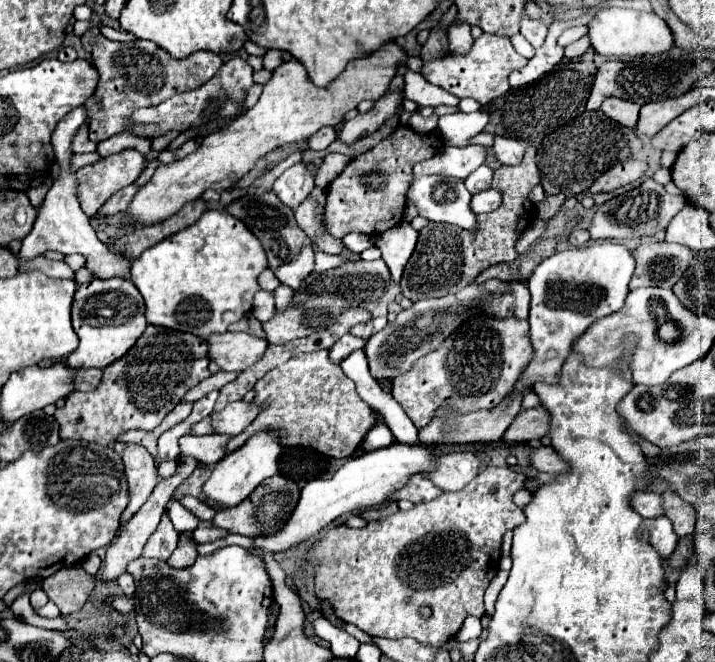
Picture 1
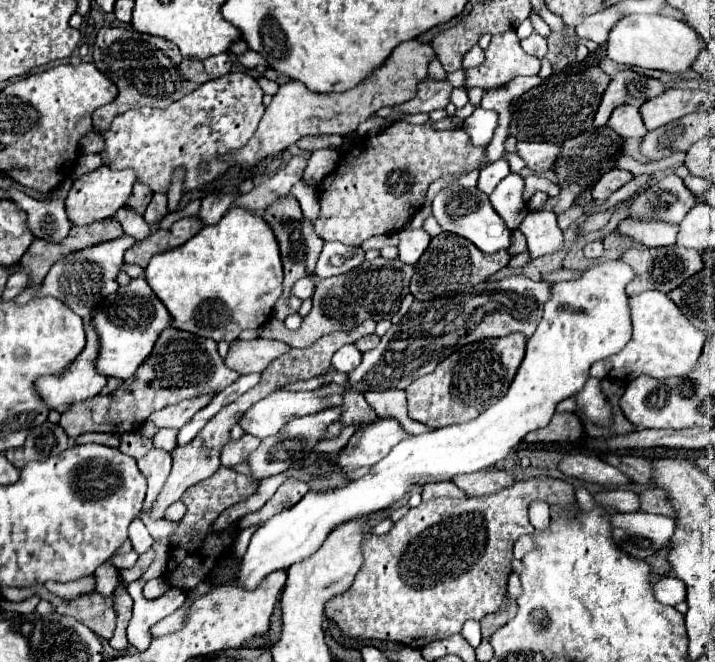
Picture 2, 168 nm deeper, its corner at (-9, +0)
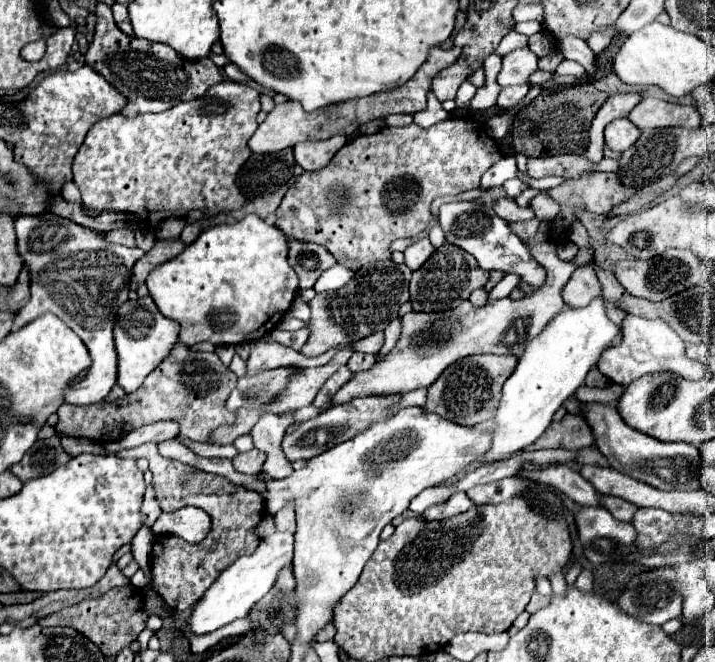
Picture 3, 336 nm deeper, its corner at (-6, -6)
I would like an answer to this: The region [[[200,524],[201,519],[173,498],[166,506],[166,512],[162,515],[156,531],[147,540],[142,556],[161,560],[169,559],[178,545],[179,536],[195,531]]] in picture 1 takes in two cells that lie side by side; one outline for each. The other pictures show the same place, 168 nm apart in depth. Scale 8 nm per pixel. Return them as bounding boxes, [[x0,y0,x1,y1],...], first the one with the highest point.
[[166,499,201,534],[142,512,180,560]]

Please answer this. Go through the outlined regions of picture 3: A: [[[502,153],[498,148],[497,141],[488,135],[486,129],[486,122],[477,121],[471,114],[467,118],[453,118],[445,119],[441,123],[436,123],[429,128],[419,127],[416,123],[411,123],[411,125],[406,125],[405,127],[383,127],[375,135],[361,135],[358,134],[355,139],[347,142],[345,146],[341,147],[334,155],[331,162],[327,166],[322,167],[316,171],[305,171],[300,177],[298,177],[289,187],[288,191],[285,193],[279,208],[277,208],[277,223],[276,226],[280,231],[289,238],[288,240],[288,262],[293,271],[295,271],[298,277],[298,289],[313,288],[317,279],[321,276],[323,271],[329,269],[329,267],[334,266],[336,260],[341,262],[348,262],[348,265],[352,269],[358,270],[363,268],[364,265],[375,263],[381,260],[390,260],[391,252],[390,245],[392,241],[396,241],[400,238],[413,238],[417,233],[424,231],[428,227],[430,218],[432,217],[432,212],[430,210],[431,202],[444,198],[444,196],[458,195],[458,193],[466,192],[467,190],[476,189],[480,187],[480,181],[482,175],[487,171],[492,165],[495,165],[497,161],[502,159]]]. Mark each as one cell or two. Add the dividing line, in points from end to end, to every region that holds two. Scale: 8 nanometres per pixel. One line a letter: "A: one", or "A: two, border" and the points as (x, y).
A: two, border (289, 239), (291, 237), (321, 244), (332, 254), (335, 260)

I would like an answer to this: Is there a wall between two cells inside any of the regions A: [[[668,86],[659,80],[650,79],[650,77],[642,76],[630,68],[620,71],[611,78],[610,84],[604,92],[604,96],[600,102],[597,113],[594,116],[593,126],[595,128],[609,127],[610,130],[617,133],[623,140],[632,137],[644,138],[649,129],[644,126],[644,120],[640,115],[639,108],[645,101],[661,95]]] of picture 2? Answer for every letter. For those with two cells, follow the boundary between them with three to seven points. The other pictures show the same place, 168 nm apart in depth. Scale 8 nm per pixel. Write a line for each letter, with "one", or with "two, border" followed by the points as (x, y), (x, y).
A: two, border (638, 108), (627, 103), (620, 104), (609, 115), (607, 125)

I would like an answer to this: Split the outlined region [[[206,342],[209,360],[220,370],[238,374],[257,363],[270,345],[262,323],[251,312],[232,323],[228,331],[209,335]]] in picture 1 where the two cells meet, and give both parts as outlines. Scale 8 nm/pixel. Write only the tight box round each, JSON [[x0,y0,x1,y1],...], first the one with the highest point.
[[228,312,266,339],[206,330,270,374]]

